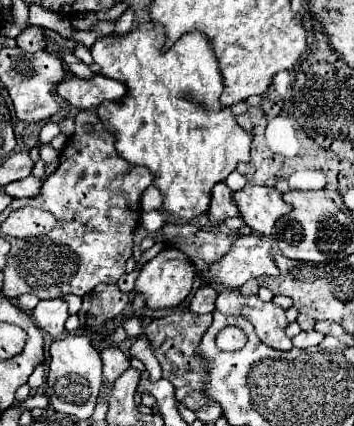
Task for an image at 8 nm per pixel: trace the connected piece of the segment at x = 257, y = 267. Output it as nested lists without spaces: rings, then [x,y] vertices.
[[[249,235],[235,239],[231,249],[201,273],[201,279],[223,289],[239,289],[245,281],[261,275],[277,275],[277,265],[271,259],[271,241]]]

